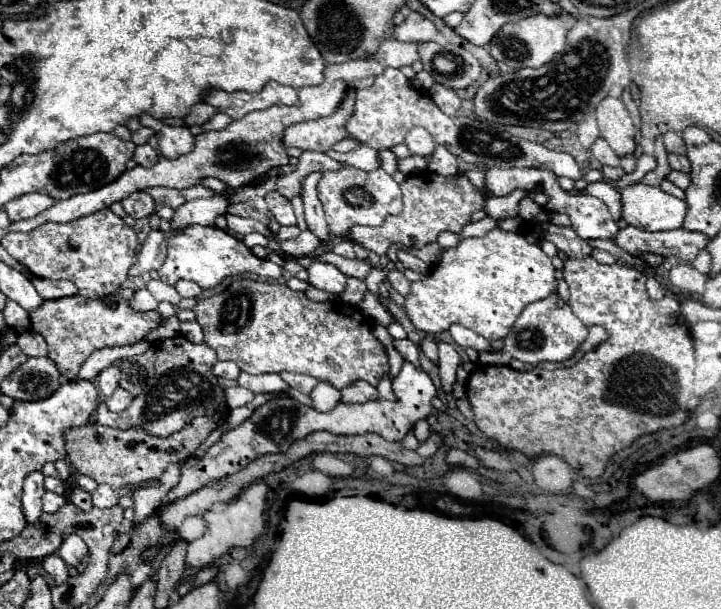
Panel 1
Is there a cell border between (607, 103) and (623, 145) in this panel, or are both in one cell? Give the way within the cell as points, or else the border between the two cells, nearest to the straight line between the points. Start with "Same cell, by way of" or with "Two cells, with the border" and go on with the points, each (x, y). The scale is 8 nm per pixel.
Same cell, by way of (616, 125)

